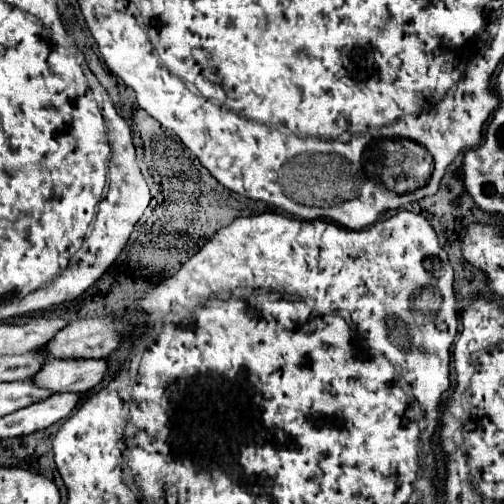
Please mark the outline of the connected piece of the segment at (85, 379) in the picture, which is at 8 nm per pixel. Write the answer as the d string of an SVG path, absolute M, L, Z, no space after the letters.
M54 359L48 361L32 379L36 385L52 389L56 393L78 391L86 393L100 385L108 375L110 359Z

